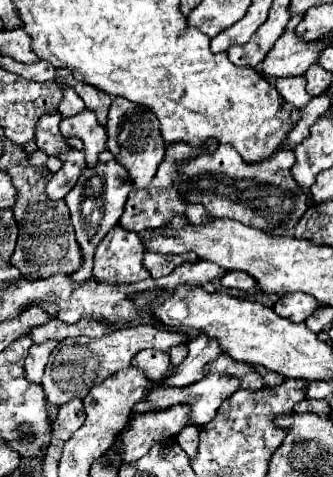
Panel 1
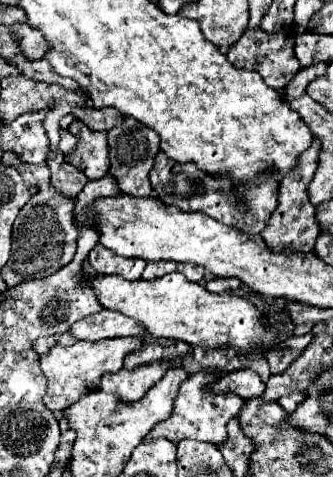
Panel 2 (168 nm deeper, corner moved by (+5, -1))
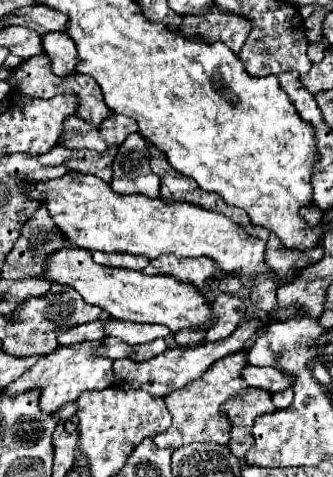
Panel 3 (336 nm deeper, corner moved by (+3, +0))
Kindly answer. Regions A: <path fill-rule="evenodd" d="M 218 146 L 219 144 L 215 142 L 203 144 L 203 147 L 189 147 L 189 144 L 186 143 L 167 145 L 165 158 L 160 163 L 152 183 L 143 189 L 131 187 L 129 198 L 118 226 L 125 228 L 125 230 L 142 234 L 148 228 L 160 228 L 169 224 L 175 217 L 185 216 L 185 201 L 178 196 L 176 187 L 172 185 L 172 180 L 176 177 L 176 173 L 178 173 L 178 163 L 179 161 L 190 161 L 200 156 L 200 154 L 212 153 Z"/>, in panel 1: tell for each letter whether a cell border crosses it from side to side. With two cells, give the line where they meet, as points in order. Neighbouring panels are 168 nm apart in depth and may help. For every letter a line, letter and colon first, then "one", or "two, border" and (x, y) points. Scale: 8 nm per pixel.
A: one

